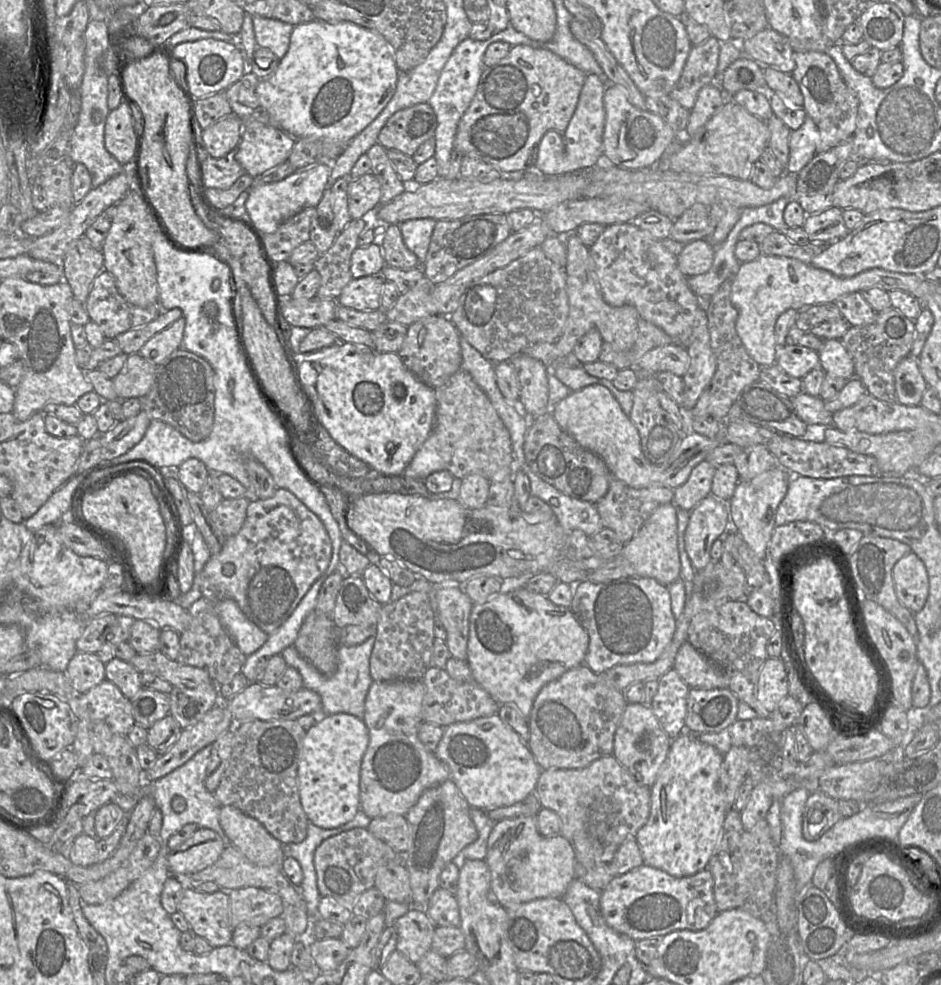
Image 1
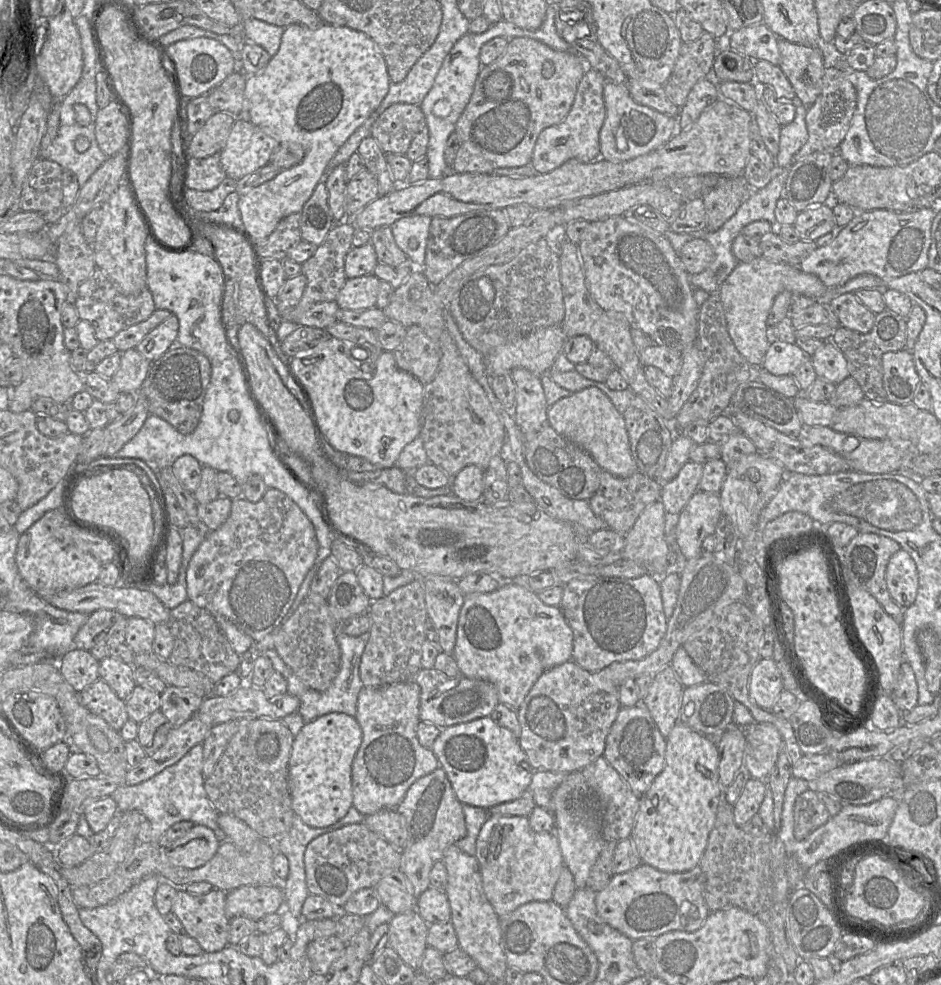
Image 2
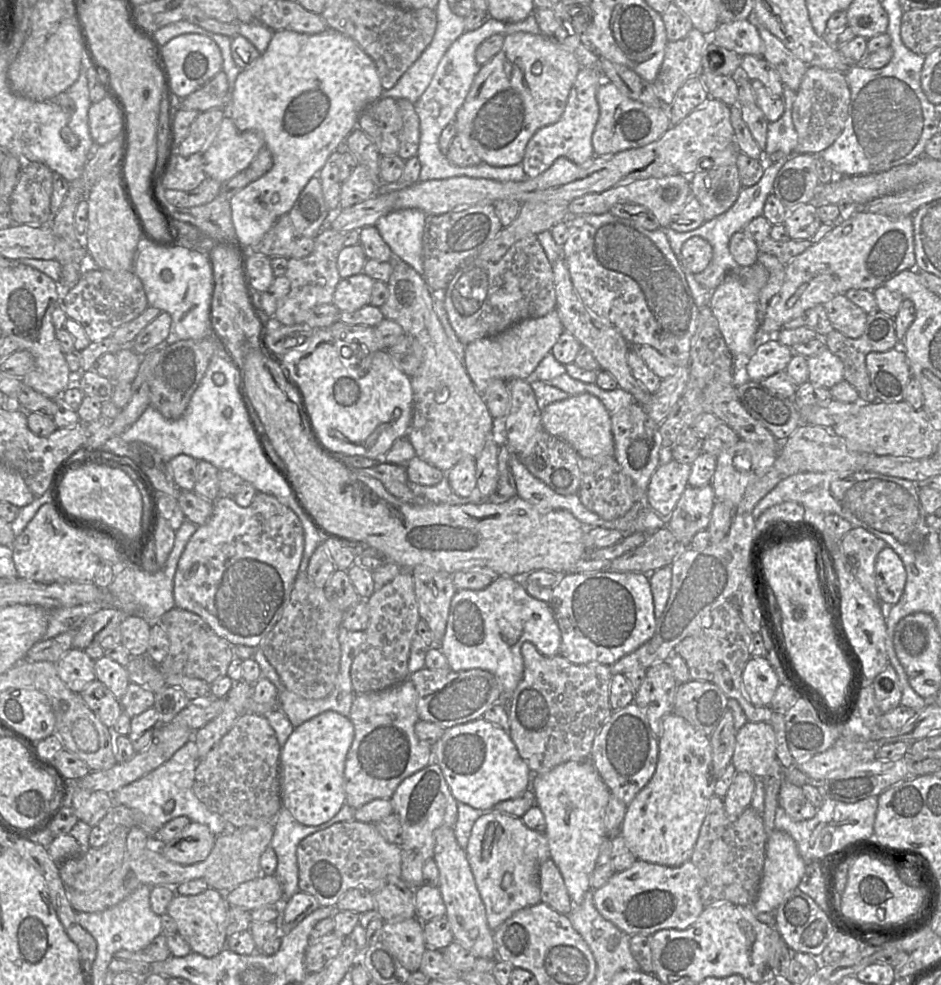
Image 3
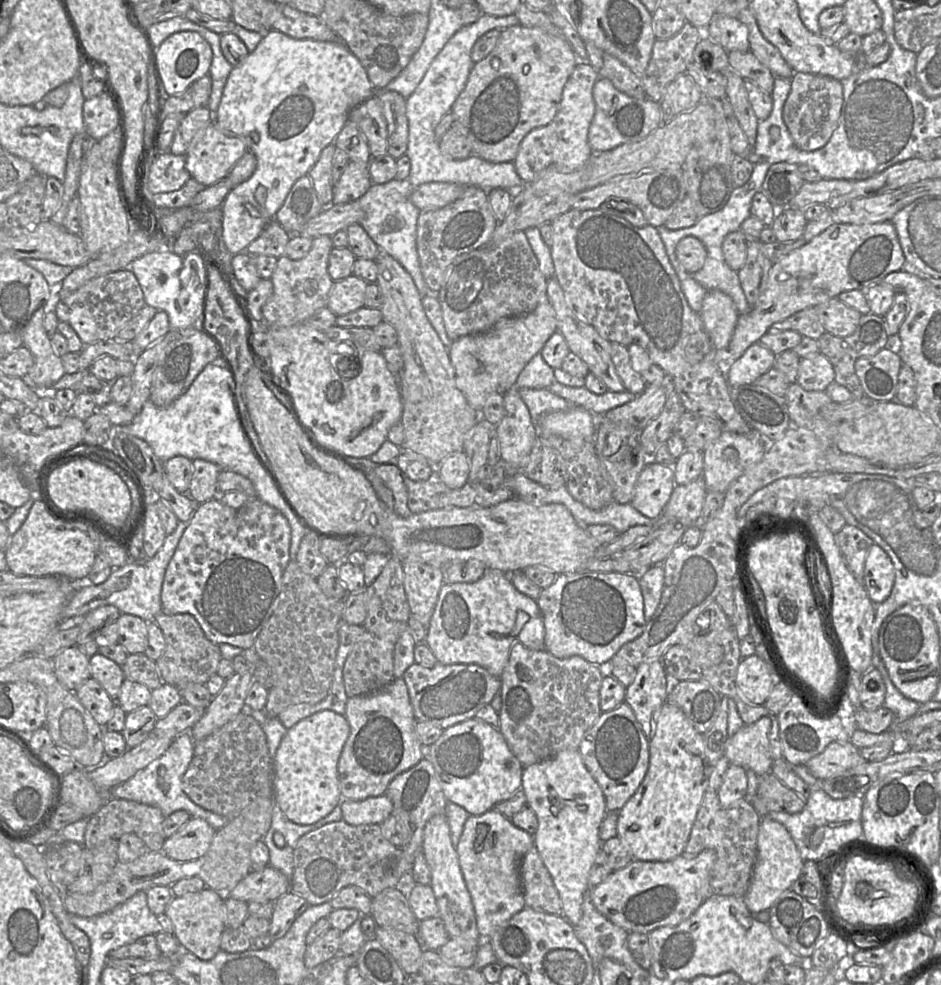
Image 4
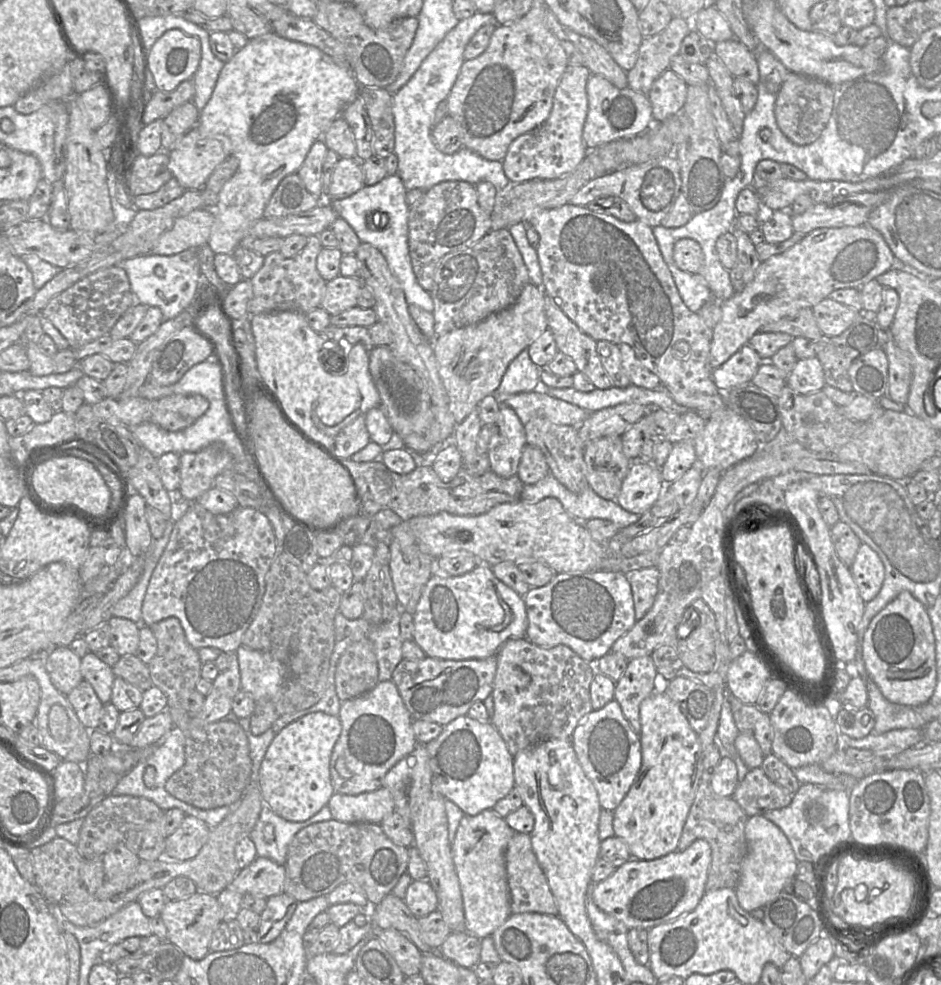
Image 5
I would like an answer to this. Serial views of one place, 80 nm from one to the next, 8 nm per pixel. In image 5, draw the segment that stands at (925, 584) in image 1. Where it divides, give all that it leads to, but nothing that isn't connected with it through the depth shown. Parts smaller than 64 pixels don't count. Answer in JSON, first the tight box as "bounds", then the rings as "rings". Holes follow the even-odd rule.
{"bounds":[850,543,885,603],"rings":[[[861,543],[850,571],[858,587],[860,596],[867,603],[879,593],[885,568],[879,555],[866,543]]]}

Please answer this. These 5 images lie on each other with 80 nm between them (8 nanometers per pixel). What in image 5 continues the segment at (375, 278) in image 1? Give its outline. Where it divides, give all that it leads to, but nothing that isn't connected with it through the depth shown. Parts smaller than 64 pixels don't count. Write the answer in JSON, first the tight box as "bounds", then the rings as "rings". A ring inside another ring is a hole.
{"bounds":[320,276,364,316],"rings":[[[338,276],[327,282],[320,307],[331,316],[357,306],[364,283],[359,278]]]}

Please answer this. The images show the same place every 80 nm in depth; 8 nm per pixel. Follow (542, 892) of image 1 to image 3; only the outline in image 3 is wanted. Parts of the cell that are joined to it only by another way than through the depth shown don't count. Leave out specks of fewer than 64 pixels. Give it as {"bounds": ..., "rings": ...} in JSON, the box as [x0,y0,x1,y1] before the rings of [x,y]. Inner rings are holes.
{"bounds":[465,810,550,931],"rings":[[[490,810],[484,812],[474,823],[465,849],[477,889],[485,905],[489,928],[494,931],[516,912],[541,903],[539,867],[550,859],[548,840],[544,833],[528,828],[521,817]]]}

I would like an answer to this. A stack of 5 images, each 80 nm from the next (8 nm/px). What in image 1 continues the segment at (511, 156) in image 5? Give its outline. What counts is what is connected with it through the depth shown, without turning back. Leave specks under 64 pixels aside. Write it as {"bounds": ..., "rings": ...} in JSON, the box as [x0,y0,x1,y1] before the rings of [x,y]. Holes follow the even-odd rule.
{"bounds":[535,74,607,175],"rings":[[[587,74],[581,89],[576,110],[563,133],[547,131],[542,137],[535,163],[537,171],[544,175],[562,175],[582,172],[600,164],[603,157],[603,133],[605,127],[604,93],[607,82],[595,74]]]}

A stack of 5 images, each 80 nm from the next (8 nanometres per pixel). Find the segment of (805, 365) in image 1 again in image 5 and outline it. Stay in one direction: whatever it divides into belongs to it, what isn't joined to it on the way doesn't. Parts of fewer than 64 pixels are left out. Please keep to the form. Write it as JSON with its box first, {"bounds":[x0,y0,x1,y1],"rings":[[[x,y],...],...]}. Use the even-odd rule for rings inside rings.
{"bounds":[713,344,762,392],"rings":[[[746,344],[721,366],[713,369],[713,381],[722,392],[749,383],[762,362],[759,354]]]}

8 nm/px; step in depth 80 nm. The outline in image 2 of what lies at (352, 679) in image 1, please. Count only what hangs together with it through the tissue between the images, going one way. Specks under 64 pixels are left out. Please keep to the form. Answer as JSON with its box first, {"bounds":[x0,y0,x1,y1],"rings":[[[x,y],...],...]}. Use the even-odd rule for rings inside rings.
{"bounds":[262,631,369,722],"rings":[[[340,631],[338,632],[338,644],[341,651],[341,668],[332,685],[325,691],[320,692],[306,687],[283,662],[274,649],[262,653],[262,655],[266,655],[271,659],[275,672],[282,674],[287,680],[287,693],[299,699],[300,705],[297,712],[305,722],[312,721],[319,716],[331,712],[341,712],[352,717],[356,715],[358,696],[363,688],[363,683],[360,678],[360,663],[362,654],[369,640],[369,633],[366,632],[354,637]]]}

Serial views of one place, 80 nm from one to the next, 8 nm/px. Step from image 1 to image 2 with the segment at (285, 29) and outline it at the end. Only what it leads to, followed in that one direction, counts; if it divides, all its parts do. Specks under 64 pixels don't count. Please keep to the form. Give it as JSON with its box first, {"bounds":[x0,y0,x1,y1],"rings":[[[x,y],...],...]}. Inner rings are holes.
{"bounds":[242,18,285,56],"rings":[[[242,18],[245,37],[274,56],[280,47],[285,27],[266,23],[255,18]]]}

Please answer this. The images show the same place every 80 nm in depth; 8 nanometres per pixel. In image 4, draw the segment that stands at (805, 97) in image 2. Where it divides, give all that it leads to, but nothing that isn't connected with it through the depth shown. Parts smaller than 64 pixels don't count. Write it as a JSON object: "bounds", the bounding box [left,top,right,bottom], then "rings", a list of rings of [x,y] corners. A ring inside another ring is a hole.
{"bounds":[737,8,795,79],"rings":[[[749,8],[742,10],[737,19],[748,27],[750,51],[758,60],[768,67],[775,77],[791,79],[795,71],[785,61],[778,48],[763,36]]]}

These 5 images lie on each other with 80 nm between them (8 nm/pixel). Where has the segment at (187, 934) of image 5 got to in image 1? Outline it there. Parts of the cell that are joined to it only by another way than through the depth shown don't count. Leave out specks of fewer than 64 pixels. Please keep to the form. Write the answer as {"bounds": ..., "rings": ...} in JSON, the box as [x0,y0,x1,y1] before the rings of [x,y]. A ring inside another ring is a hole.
{"bounds":[178,887,231,947],"rings":[[[185,887],[178,903],[178,911],[183,914],[195,936],[206,939],[214,947],[231,943],[228,892],[200,892],[194,887]]]}

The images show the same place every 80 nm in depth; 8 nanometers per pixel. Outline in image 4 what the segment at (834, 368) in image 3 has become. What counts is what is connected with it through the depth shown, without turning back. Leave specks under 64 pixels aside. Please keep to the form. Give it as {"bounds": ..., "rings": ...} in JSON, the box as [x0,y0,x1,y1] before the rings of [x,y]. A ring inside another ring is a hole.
{"bounds":[796,352,834,391],"rings":[[[821,352],[800,358],[796,383],[807,391],[825,391],[834,381],[831,362]]]}

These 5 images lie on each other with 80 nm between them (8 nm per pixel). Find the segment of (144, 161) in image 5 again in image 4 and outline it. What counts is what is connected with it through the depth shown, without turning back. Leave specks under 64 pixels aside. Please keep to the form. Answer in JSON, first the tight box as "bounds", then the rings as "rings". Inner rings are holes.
{"bounds":[142,151,191,194],"rings":[[[169,151],[154,156],[148,170],[144,170],[142,188],[152,194],[180,189],[191,177],[185,168],[185,157]]]}

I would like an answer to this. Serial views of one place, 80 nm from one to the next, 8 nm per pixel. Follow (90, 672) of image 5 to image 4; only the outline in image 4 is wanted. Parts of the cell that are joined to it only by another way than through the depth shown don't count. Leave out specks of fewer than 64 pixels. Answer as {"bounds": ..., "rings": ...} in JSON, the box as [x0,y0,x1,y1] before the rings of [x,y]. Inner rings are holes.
{"bounds":[89,653,125,701],"rings":[[[96,653],[89,658],[91,678],[98,681],[109,696],[116,701],[125,676],[121,666]]]}

